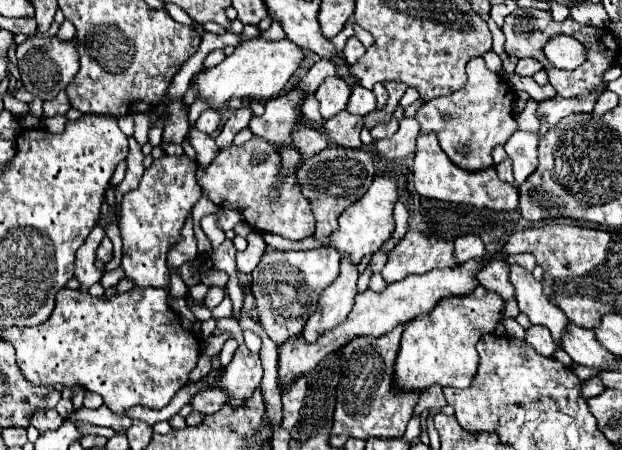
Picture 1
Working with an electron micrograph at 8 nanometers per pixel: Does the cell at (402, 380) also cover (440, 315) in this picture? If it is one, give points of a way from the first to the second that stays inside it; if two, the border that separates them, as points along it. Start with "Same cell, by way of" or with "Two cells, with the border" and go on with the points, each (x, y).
Same cell, by way of (405, 381), (432, 353)

